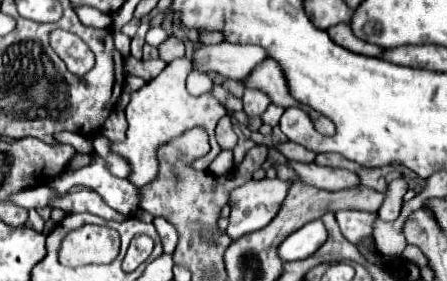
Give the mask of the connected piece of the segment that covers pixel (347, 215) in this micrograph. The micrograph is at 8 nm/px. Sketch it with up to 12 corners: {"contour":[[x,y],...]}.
{"contour":[[337,210],[343,236],[353,244],[371,236],[377,214]]}

